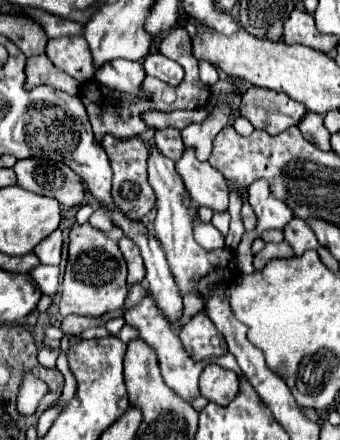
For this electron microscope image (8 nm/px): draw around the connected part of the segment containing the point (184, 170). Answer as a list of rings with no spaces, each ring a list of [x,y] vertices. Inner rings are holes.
[[[191,150],[175,164],[185,188],[197,206],[207,206],[213,212],[225,212],[229,206],[227,180],[209,162],[199,162]]]

